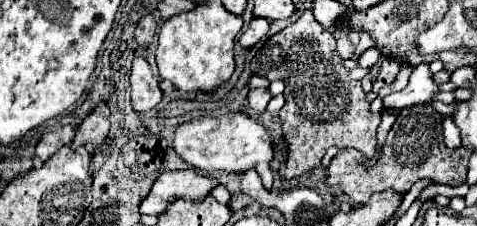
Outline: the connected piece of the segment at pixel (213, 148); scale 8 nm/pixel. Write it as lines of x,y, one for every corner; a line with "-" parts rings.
226,114
220,118
200,118
186,122
176,128
174,134
174,150
188,164
198,170
226,170
226,172
244,172
256,170
264,182
264,187
270,190
273,186
274,173
270,170
270,162
274,158
274,146
270,142
270,134
266,128
246,114

